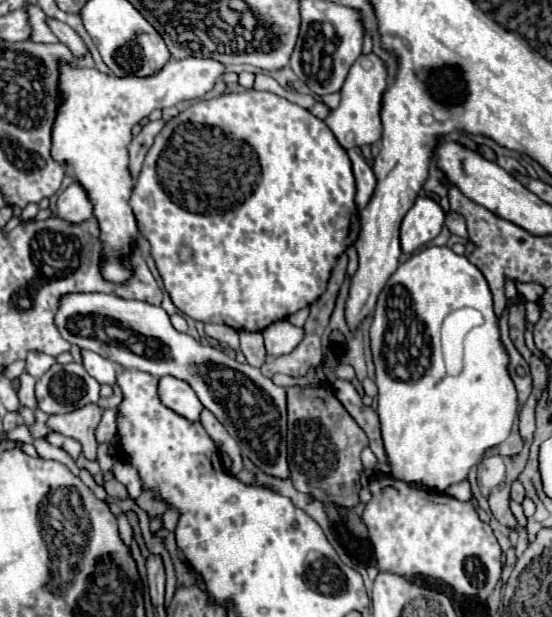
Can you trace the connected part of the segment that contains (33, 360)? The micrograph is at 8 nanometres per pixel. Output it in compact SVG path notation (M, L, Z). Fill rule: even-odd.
M29 353L27 355L27 373L31 373L33 377L41 377L45 371L51 369L51 365L55 363L55 357L45 355L45 353Z

